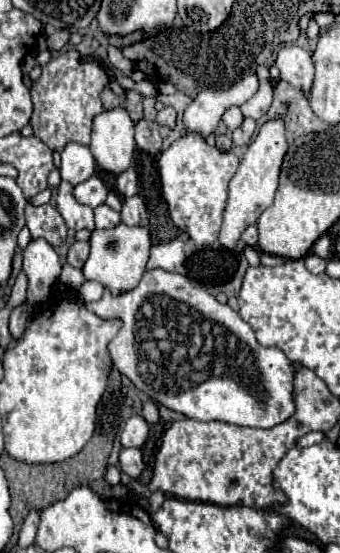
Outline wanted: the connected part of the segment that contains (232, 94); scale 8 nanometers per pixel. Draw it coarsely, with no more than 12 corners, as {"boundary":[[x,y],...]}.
{"boundary":[[256,75],[200,91],[184,111],[186,133],[208,139],[224,111],[258,91]]}

